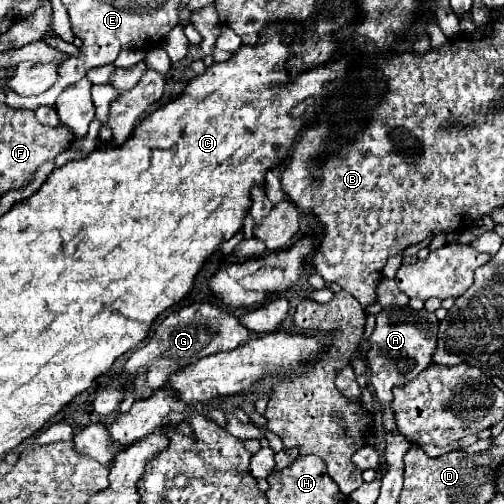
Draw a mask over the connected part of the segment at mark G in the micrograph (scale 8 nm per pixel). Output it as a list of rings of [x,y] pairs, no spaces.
[[[208,302],[184,306],[184,308],[168,314],[164,318],[164,322],[160,326],[156,326],[154,336],[148,340],[148,344],[138,348],[128,358],[124,370],[114,378],[112,386],[96,392],[92,408],[100,418],[112,418],[118,412],[118,406],[122,404],[122,400],[128,392],[126,384],[134,384],[132,394],[138,400],[146,400],[156,390],[160,390],[170,380],[170,376],[176,374],[180,368],[196,362],[204,356],[238,348],[248,338],[250,338],[248,328],[244,328],[234,314],[222,310],[214,304],[208,304]]]

